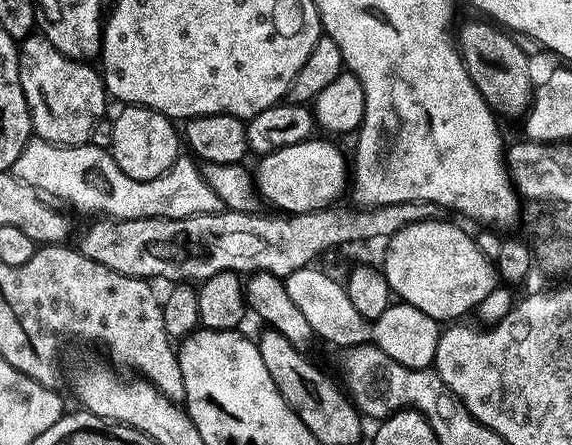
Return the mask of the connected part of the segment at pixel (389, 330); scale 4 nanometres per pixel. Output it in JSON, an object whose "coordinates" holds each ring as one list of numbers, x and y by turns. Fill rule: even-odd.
{"coordinates":[[317,266,300,268,285,278,285,285,292,302,306,315,307,322,311,323,316,337,322,337,325,341,341,347,341,350,372,343,408,368,429,368,432,365,441,326,418,307,395,302,378,319,366,320,355,309,344,283,339,280,337,282,331,275,317,269]]}

